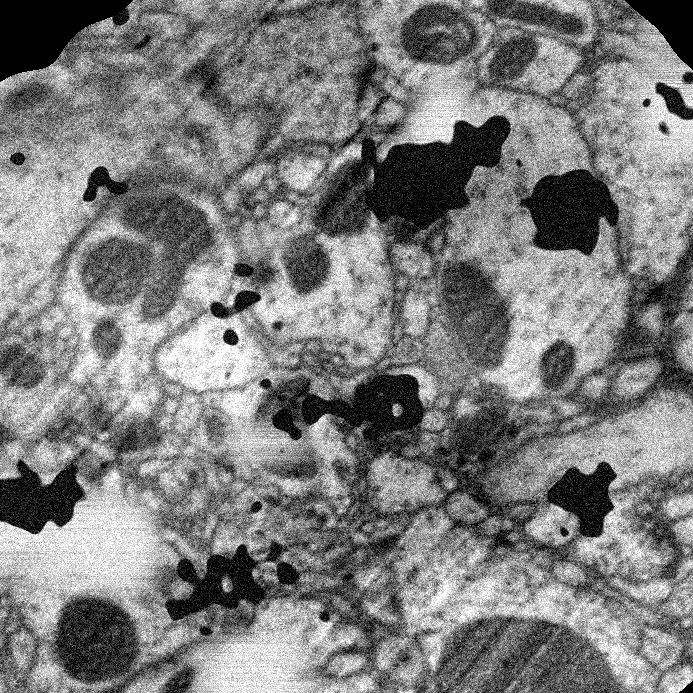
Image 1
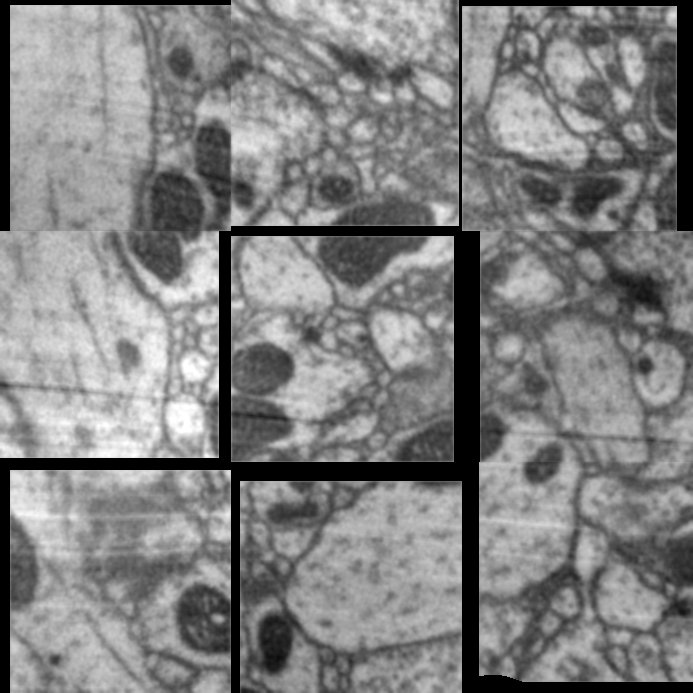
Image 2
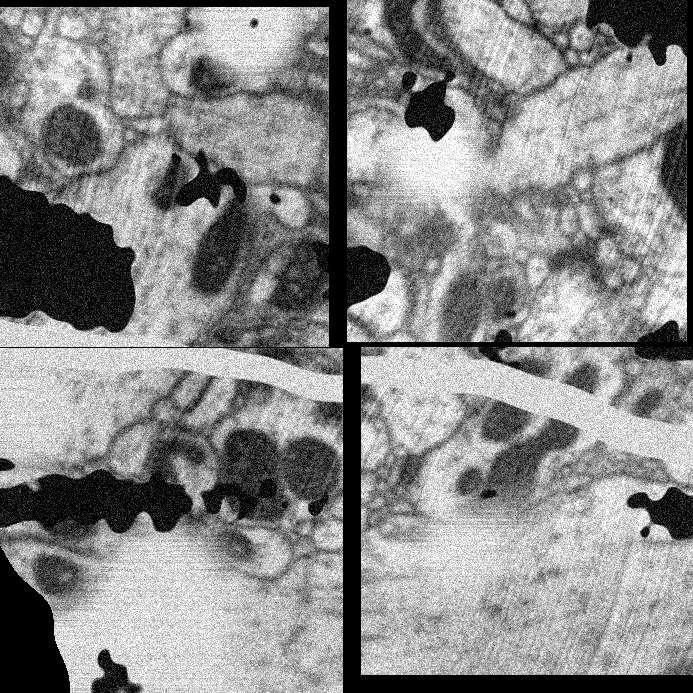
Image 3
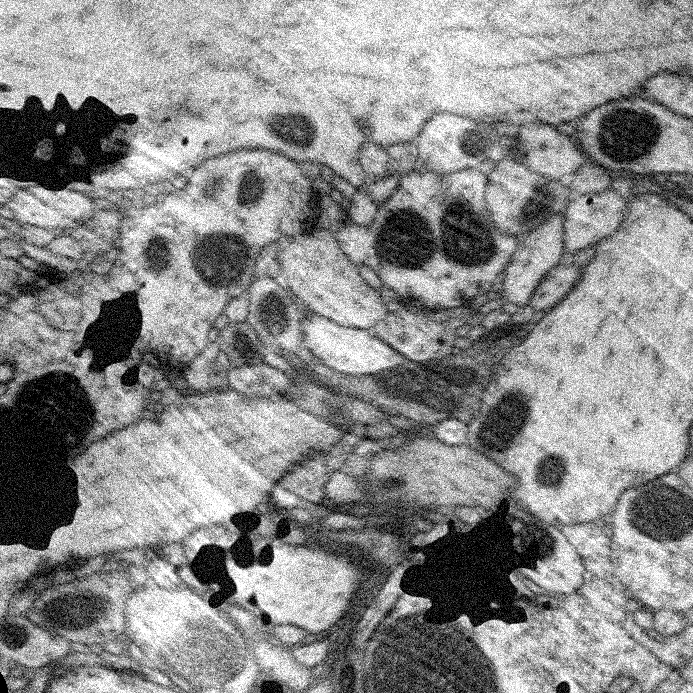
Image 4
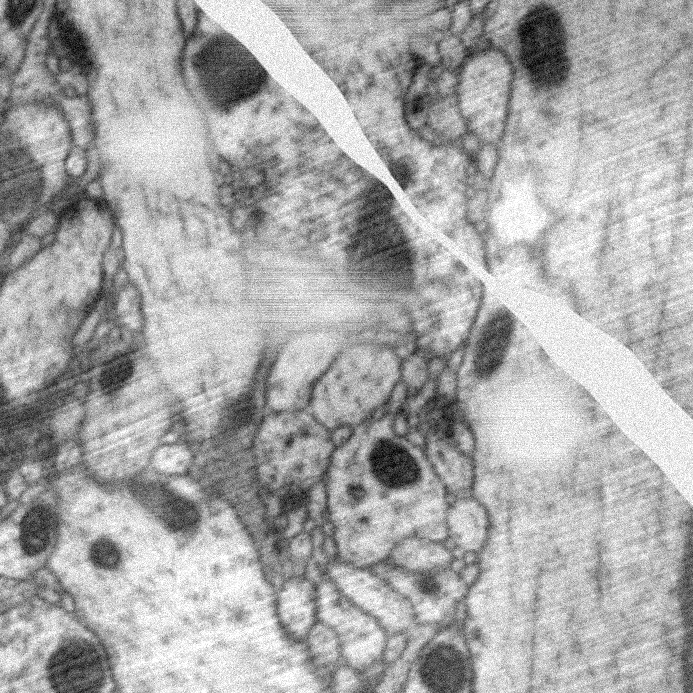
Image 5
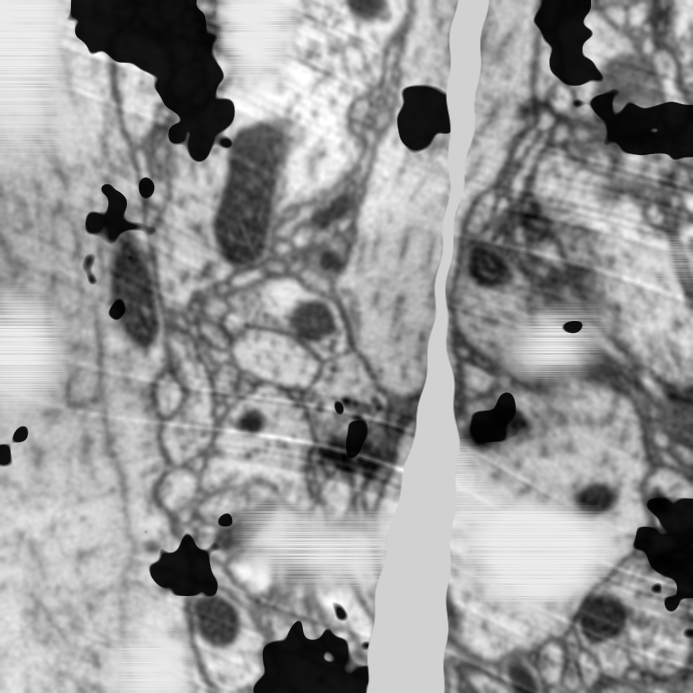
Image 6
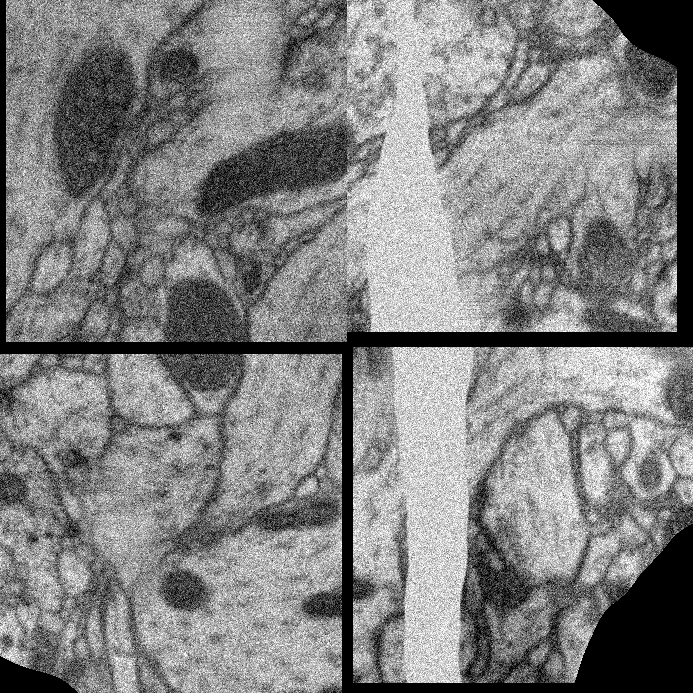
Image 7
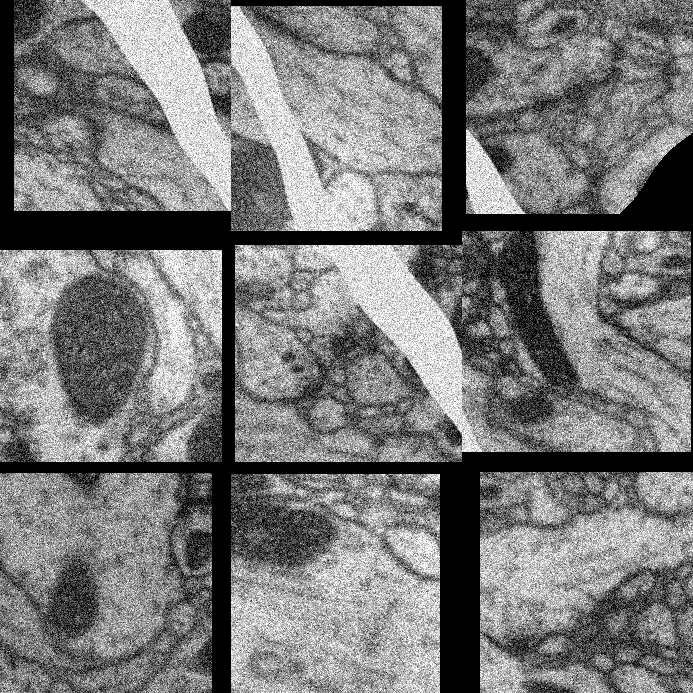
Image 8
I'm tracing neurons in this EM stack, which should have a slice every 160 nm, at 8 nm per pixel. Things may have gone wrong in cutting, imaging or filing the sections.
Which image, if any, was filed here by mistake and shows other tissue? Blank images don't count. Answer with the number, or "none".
none

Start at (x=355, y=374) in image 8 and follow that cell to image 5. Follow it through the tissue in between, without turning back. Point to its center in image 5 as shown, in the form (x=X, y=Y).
(x=416, y=556)

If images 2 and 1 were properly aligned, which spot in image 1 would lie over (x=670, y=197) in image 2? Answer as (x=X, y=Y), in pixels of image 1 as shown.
(x=463, y=668)

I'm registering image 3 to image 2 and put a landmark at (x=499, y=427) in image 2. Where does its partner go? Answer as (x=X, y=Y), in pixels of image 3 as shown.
(x=216, y=242)

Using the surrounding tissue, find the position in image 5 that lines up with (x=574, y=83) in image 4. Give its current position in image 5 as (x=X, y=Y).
(x=503, y=642)

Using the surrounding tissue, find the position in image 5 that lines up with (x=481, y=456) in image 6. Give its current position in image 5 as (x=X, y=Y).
(x=194, y=523)

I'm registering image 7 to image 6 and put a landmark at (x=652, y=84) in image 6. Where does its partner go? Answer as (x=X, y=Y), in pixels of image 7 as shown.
(x=636, y=289)

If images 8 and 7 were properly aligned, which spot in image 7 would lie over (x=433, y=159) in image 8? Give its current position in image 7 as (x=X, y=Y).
(x=214, y=501)

